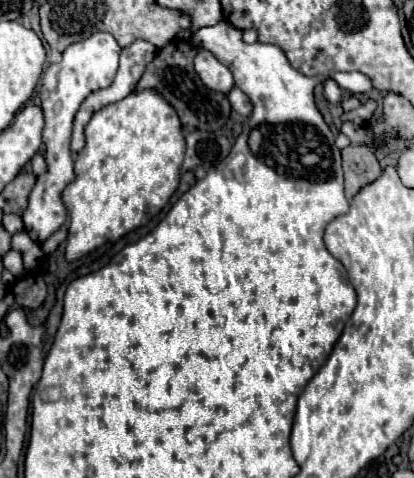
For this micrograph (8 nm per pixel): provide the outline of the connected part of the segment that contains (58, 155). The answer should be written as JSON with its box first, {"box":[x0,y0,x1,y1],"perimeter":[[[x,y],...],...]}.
{"box":[22,32,120,244],"perimeter":[[[94,32],[86,40],[70,44],[64,54],[62,62],[50,64],[42,74],[40,86],[40,102],[44,112],[44,144],[46,144],[46,162],[48,170],[44,176],[38,176],[36,186],[30,192],[30,202],[26,212],[22,214],[26,234],[36,242],[42,244],[50,234],[54,234],[68,218],[66,206],[62,202],[62,190],[76,180],[74,174],[74,160],[70,154],[70,136],[72,136],[72,122],[74,116],[84,102],[84,98],[100,88],[108,88],[114,80],[118,68],[120,46],[108,32]]]}

